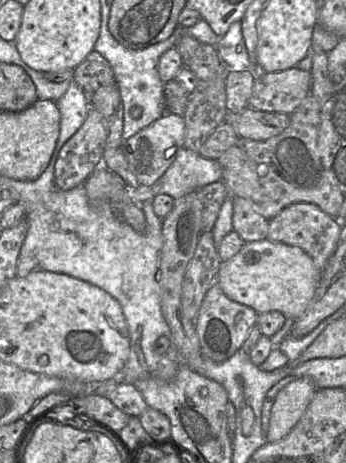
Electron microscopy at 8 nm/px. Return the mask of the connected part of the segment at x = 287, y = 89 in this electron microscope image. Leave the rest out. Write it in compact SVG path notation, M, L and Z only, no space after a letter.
M296 67L278 72L258 71L249 107L264 112L291 114L311 94L312 76Z

